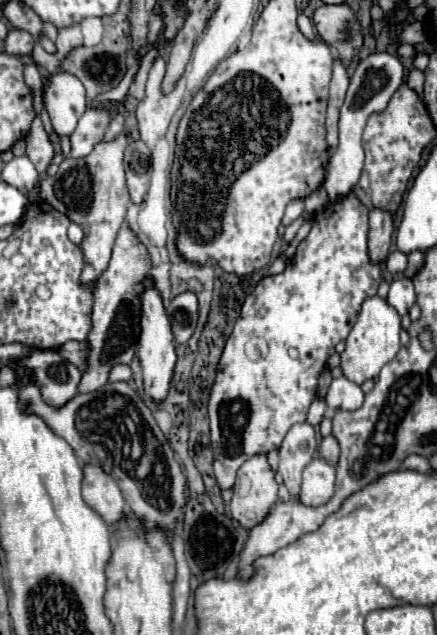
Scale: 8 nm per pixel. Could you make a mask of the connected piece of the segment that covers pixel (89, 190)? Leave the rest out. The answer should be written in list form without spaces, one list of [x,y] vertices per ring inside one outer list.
[[[122,133],[116,141],[98,143],[96,149],[82,159],[64,159],[58,167],[58,173],[42,181],[40,199],[52,205],[56,211],[66,213],[68,219],[82,227],[84,239],[80,249],[84,253],[84,271],[80,275],[82,285],[96,285],[104,269],[108,267],[112,245],[116,241],[116,233],[124,223],[128,209],[128,189],[124,177],[124,149],[128,145],[126,133]]]

